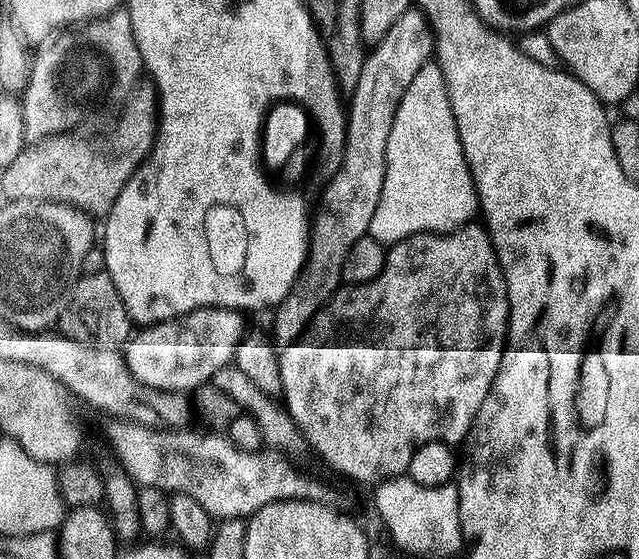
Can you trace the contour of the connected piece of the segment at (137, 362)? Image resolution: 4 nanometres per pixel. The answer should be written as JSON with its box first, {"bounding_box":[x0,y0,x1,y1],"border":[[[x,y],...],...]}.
{"bounding_box":[124,308,246,393],"border":[[[196,308],[172,320],[147,325],[137,331],[125,345],[124,357],[128,369],[134,374],[136,381],[142,382],[151,389],[157,389],[160,392],[193,393],[201,385],[209,383],[214,373],[231,363],[238,342],[246,334],[244,320],[241,316],[243,315],[239,311],[233,309]]]}

